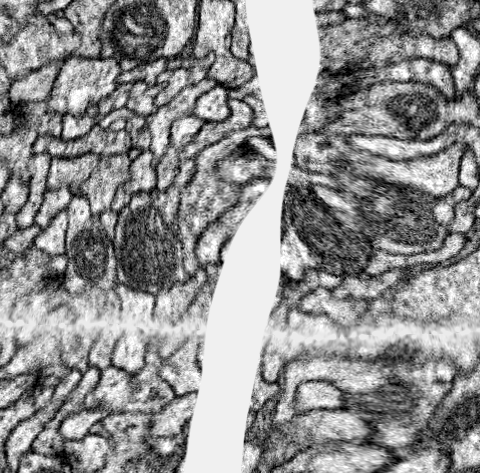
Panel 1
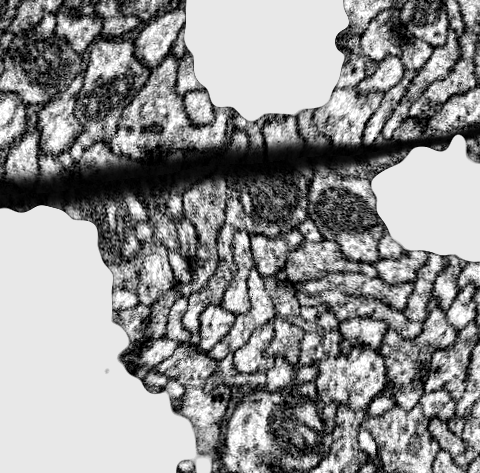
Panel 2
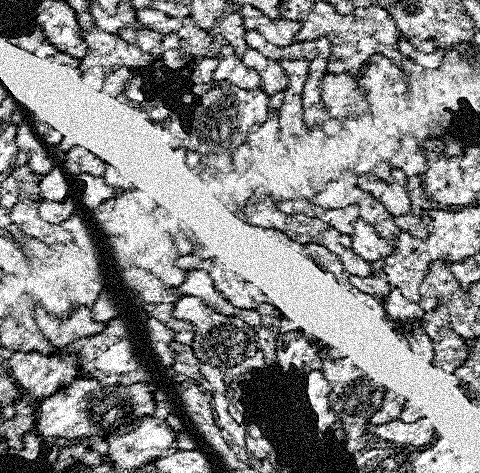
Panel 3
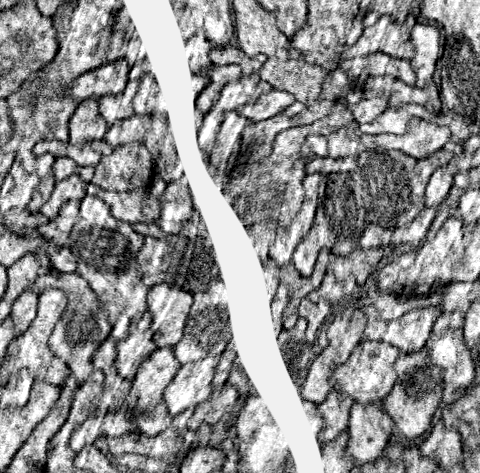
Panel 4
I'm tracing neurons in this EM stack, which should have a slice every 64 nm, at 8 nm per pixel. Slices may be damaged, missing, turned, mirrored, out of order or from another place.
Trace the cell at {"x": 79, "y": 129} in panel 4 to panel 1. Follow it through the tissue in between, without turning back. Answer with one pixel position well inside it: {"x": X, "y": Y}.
{"x": 71, "y": 128}

